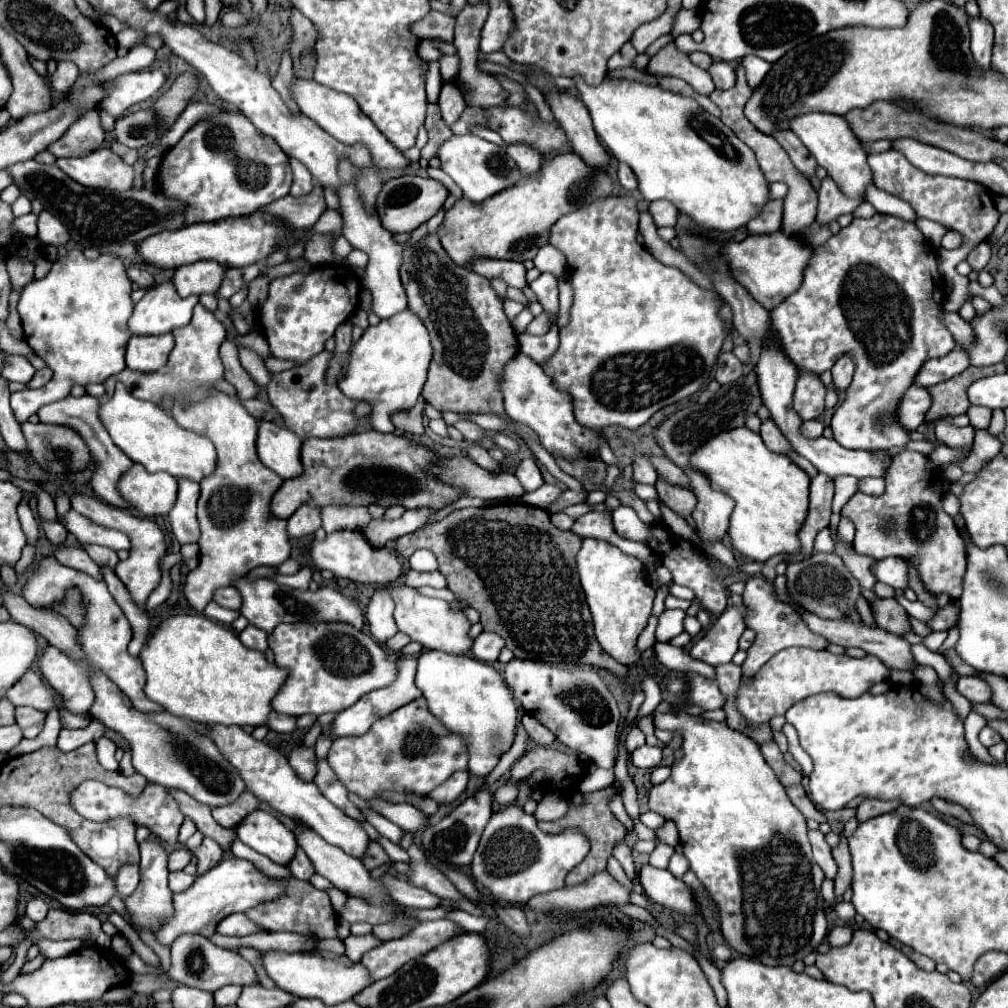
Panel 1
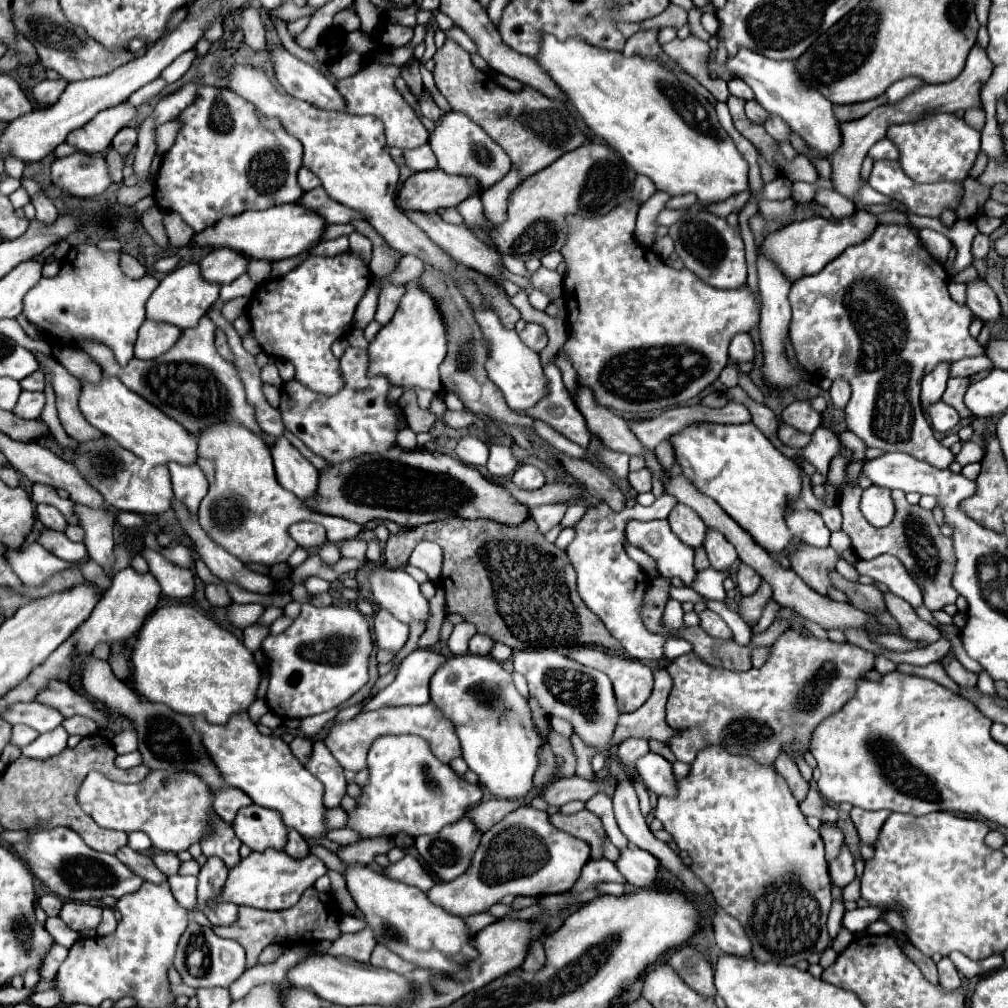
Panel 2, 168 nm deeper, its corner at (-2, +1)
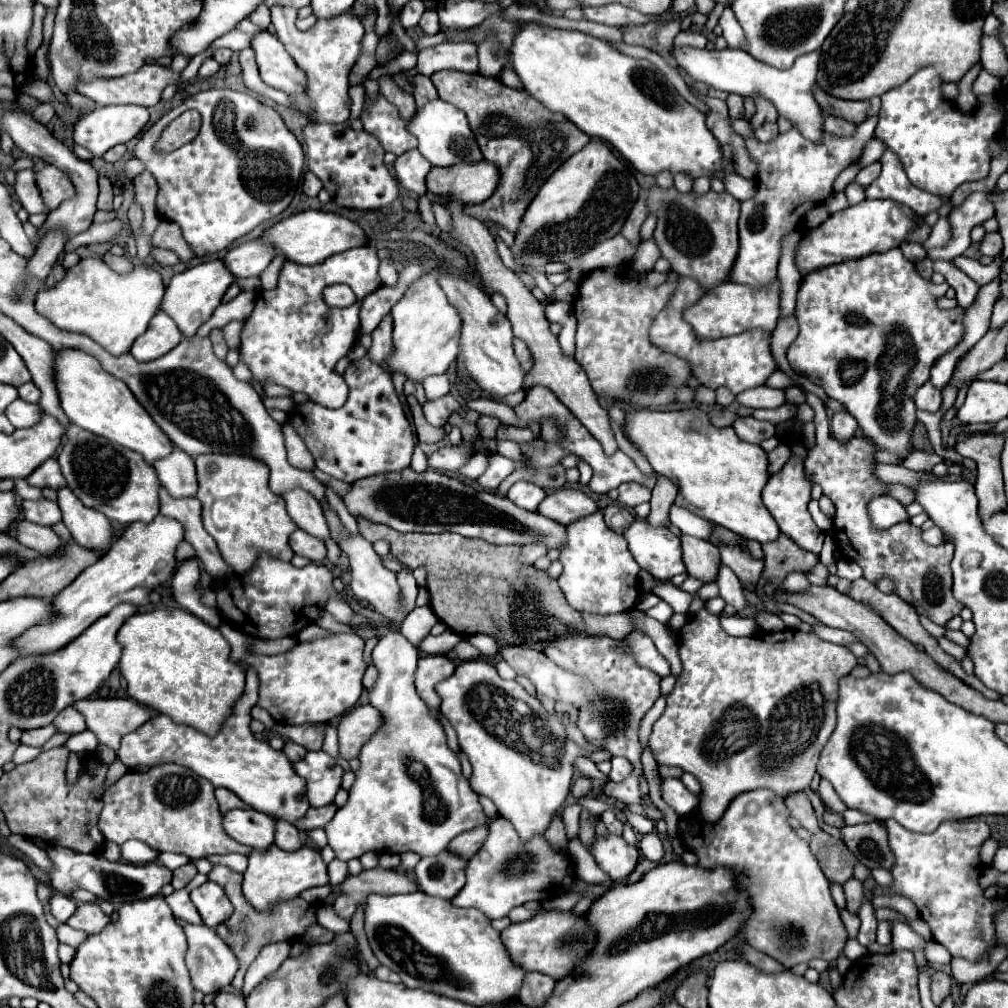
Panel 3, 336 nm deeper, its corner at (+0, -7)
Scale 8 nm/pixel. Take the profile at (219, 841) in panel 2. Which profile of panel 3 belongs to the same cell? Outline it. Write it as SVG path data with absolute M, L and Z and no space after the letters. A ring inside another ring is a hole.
M221 864L213 866L213 872L209 874L209 880L217 882L217 884L225 890L225 894L229 896L229 900L231 900L231 904L233 904L233 914L231 914L225 922L221 922L221 924L215 928L215 932L217 932L219 938L233 950L233 954L235 954L237 960L239 960L239 970L237 970L237 974L235 974L235 978L233 978L233 982L231 982L235 988L241 988L241 986L243 986L243 976L245 976L249 964L257 958L257 954L261 952L263 946L273 944L273 942L281 942L281 940L289 940L289 938L301 938L303 932L305 932L311 924L317 922L315 908L313 908L311 904L307 904L305 900L301 900L301 898L293 898L293 900L287 900L287 902L277 902L277 904L273 904L273 908L269 908L269 910L265 910L265 912L255 910L255 908L245 900L245 896L243 896L243 892L241 892L243 874L237 874L237 872L229 870L227 866L221 866Z

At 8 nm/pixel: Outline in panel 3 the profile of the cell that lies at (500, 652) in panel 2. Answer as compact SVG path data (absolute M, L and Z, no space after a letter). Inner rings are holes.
M477 634L477 636L467 636L465 640L473 642L473 646L477 650L481 650L481 654L485 654L485 656L497 656L497 646L495 646L495 640L491 636Z

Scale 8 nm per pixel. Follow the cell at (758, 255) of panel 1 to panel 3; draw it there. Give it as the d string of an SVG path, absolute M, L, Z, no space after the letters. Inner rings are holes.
M863 200L857 206L849 206L837 214L831 214L819 228L813 228L797 248L797 266L805 276L821 266L831 266L841 260L861 258L873 252L887 252L905 240L923 244L929 234L931 226L907 206L895 200Z

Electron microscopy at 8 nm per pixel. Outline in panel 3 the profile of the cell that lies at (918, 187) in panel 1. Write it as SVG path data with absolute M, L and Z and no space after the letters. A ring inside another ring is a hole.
M887 148L879 160L883 164L883 170L881 170L881 176L867 188L865 196L869 200L877 200L877 198L897 200L899 204L909 206L919 216L927 216L931 210L941 208L941 204L943 204L941 198L937 198L933 194L925 194L923 190L917 190L909 182L897 154L893 154Z

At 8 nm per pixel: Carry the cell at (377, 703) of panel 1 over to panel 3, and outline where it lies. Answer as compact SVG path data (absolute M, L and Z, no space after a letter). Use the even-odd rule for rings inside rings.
M423 656L419 658L419 666L415 672L415 686L421 696L421 700L431 708L439 710L441 698L435 692L435 684L449 678L455 670L455 662L451 662L447 656Z

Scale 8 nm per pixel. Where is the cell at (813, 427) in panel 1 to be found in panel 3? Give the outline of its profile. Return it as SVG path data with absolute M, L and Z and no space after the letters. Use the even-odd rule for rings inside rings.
M779 444L773 452L769 452L769 474L775 474L775 472L779 472L781 468L783 468L783 464L789 460L789 454L791 454L791 450L789 450L789 446L787 444Z

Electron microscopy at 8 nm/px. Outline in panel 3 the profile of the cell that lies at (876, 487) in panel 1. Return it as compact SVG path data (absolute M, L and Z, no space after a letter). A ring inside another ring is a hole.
M879 496L879 498L871 500L869 502L869 516L873 518L873 526L877 526L879 530L885 530L889 526L909 520L905 506L891 496Z

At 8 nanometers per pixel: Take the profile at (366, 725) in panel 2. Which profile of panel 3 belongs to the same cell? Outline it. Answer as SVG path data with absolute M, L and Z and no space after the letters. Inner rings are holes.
M359 704L353 706L349 712L345 712L339 722L339 754L345 760L357 758L361 746L381 728L381 714L371 704Z

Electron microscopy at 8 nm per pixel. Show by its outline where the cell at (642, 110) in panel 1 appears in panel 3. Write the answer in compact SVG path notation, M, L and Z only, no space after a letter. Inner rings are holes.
M527 22L519 28L519 32L513 36L513 44L511 44L511 64L513 64L513 70L517 72L523 88L535 98L539 100L545 108L549 108L551 112L561 112L567 120L571 120L579 130L583 130L585 134L589 134L591 138L601 138L609 144L613 144L619 154L629 160L641 174L647 174L647 176L657 176L661 170L671 170L673 174L677 172L687 172L691 174L693 178L699 178L699 176L715 176L719 166L721 166L721 146L719 142L715 140L715 136L709 132L709 128L705 126L705 116L693 108L683 96L677 94L677 90L673 88L673 84L657 70L657 66L653 66L649 60L635 60L623 52L619 52L617 48L613 48L607 40L601 40L601 38L595 38L595 36L589 36L589 34L583 34L583 32L577 32L577 30L561 30L561 28L551 28L551 26L543 26L539 22Z

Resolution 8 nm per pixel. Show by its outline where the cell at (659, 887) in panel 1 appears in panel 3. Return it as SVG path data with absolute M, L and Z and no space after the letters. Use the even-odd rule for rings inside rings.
M595 836L591 854L597 866L607 872L615 882L623 882L633 870L639 860L639 852L635 846L627 844L623 836Z

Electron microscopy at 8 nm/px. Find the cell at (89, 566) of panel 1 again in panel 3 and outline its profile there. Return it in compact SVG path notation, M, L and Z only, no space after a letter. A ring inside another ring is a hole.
M25 518L17 520L15 526L17 526L17 536L15 538L23 546L27 546L27 548L31 548L39 554L51 554L53 550L61 548L59 536L49 526L39 526L39 524L33 524Z

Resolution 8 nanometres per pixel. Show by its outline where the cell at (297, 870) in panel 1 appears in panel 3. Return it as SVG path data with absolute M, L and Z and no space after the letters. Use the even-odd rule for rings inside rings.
M277 820L275 822L275 844L281 848L281 850L297 850L303 846L301 842L301 832L289 824L289 822L283 822L283 820Z

